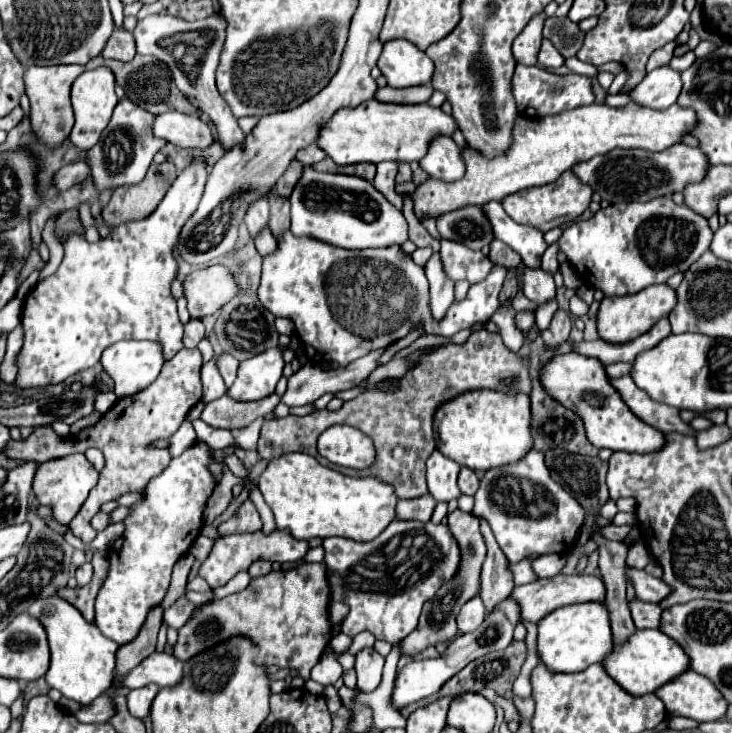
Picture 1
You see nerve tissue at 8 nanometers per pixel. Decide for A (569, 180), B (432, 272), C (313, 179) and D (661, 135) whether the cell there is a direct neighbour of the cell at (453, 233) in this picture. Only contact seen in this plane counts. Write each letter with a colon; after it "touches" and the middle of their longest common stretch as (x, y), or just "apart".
A: apart
B: apart
C: apart
D: touches (457, 209)

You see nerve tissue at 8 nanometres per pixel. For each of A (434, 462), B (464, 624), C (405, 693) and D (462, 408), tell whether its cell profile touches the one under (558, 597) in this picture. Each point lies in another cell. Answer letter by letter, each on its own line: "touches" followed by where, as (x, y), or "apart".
A: apart
B: apart
C: touches (517, 607)
D: apart

